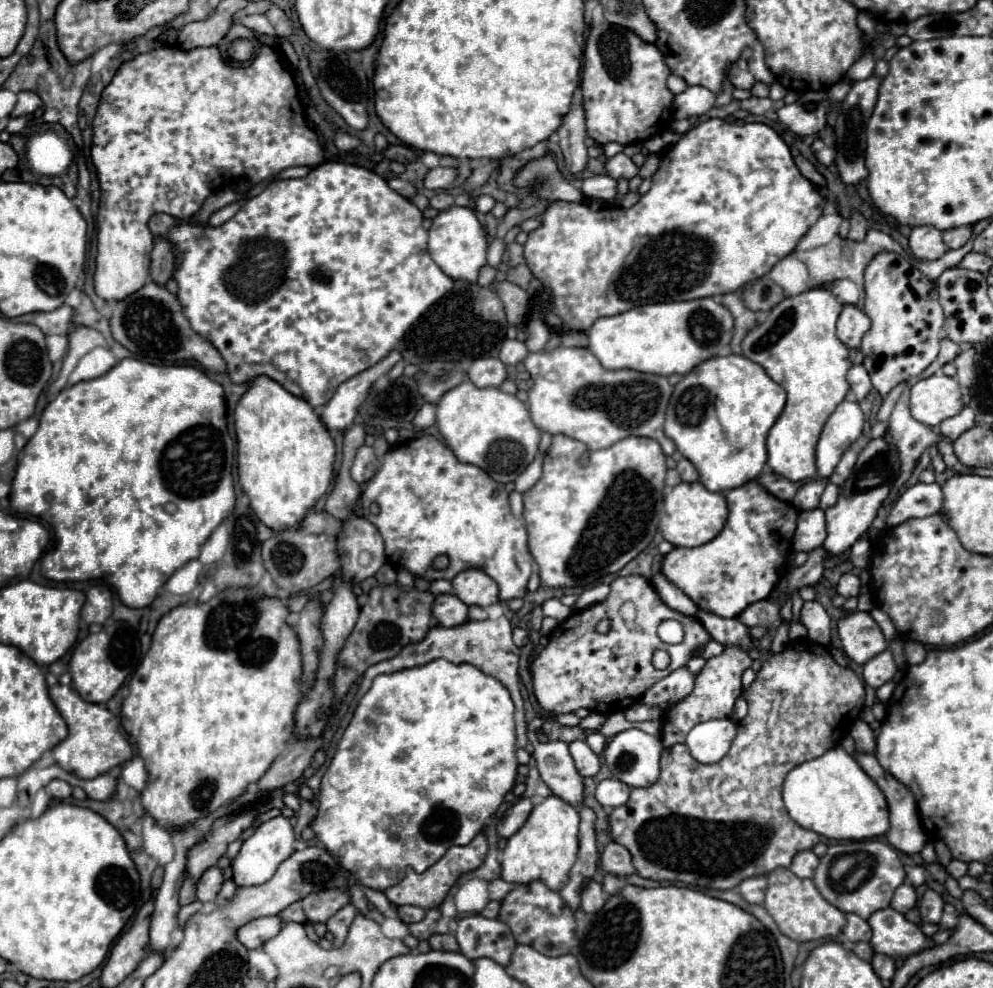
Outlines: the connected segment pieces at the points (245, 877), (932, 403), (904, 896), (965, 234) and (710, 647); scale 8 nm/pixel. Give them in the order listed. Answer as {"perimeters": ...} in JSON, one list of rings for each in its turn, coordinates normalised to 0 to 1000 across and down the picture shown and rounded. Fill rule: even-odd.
{"perimeters":[[[[275,827],[267,833],[263,833],[257,843],[245,853],[241,865],[235,869],[235,892],[237,896],[263,896],[271,892],[281,878],[285,869],[289,869],[297,861],[297,845],[295,845],[295,835],[287,827]]],[[[942,378],[917,392],[915,412],[923,426],[942,432],[970,414],[968,392],[960,382]]],[[[909,894],[901,900],[899,912],[897,912],[899,920],[903,920],[905,924],[911,924],[911,922],[919,920],[921,914],[923,914],[923,904],[921,904],[921,898],[917,894]]],[[[962,230],[962,232],[954,232],[950,234],[950,244],[956,252],[966,252],[970,250],[978,240],[978,230]]],[[[714,647],[714,649],[708,653],[708,657],[704,659],[704,663],[708,663],[710,667],[716,667],[716,665],[724,663],[726,659],[728,659],[728,653],[726,653],[726,651],[722,651],[720,647]]]]}

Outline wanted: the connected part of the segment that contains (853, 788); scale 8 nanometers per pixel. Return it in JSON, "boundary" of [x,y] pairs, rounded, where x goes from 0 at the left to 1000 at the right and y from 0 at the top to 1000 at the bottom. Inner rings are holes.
{"boundary":[[[839,756],[827,766],[799,776],[791,786],[789,811],[801,833],[841,851],[879,849],[895,841],[889,801],[849,756]]]}

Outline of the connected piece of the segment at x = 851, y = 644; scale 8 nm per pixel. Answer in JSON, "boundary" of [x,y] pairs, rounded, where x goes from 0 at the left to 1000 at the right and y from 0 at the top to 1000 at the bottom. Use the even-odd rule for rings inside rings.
{"boundary":[[[861,618],[845,629],[845,645],[853,665],[865,673],[893,657],[893,649],[875,620]]]}

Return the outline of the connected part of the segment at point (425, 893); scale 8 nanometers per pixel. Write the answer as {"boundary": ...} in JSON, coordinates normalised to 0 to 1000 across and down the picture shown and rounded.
{"boundary":[[[482,843],[472,855],[466,857],[454,857],[438,876],[434,876],[428,884],[418,884],[416,880],[410,880],[410,886],[406,892],[402,892],[400,896],[392,898],[388,902],[390,910],[398,916],[420,916],[424,920],[436,920],[442,918],[448,910],[448,906],[452,904],[452,900],[460,894],[460,890],[472,882],[478,882],[480,878],[484,878],[484,873],[488,871],[490,865],[490,849],[486,843]]]}

